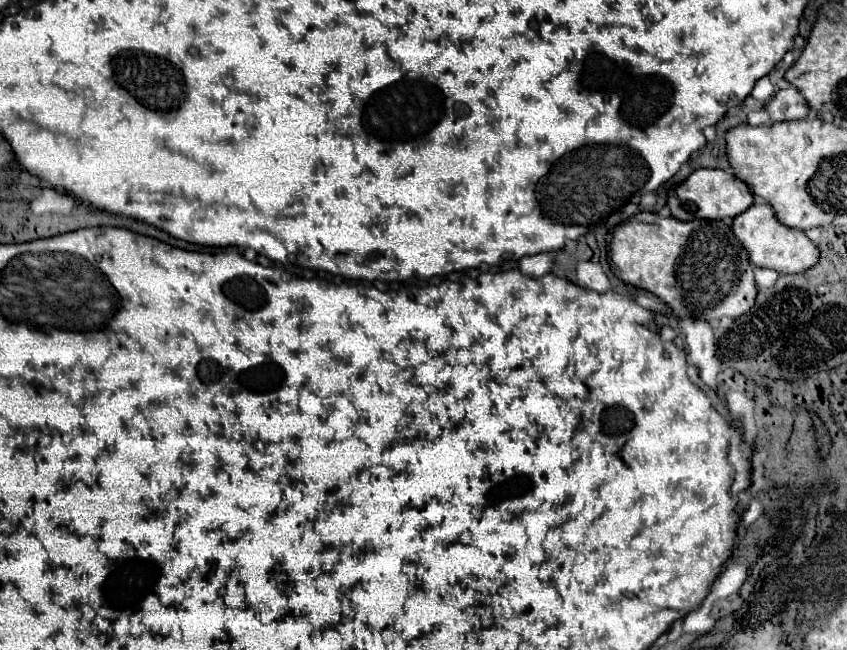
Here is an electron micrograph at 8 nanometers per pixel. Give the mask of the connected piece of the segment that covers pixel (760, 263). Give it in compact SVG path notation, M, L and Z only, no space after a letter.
M760 203L748 207L744 213L734 217L732 221L732 233L748 251L748 259L754 267L764 267L764 269L774 269L782 275L792 275L792 273L802 273L816 265L820 251L810 243L810 239L804 235L804 231L790 229L778 223L774 211L770 205Z

